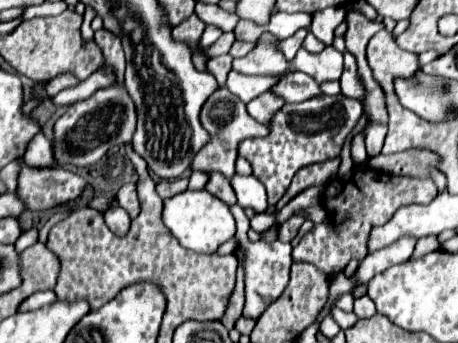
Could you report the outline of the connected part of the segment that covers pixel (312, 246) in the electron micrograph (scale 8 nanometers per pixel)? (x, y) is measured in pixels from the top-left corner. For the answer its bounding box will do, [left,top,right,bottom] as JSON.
[292,166,436,274]

